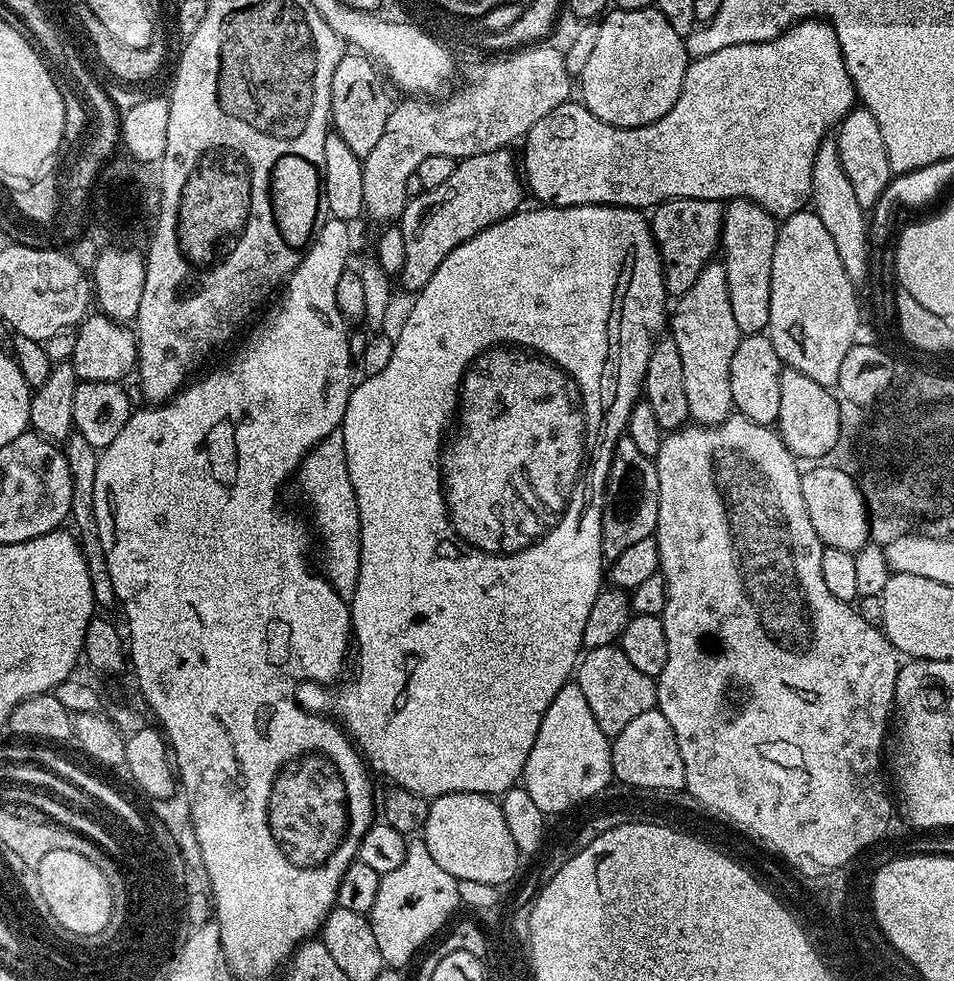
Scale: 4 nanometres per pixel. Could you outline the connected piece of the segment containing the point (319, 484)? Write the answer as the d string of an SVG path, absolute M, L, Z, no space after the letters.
M339 429L327 435L322 442L308 452L297 469L296 479L306 496L314 516L313 527L318 528L324 550L322 564L324 576L340 596L350 598L357 588L361 560L360 523L357 499L350 483L349 467L346 466L345 438Z

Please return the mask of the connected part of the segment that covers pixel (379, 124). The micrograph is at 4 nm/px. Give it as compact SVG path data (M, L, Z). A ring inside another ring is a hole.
M346 54L338 62L338 66L334 66L330 124L361 160L374 150L375 143L382 138L388 121L390 103L388 104L388 96L380 85L379 75L381 76L381 73L377 65L363 54Z

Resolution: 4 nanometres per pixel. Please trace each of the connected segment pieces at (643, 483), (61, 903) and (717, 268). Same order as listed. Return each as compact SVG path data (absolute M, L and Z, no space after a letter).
M621 438L616 441L616 450L608 462L608 475L603 477L602 484L605 484L604 505L599 509L602 514L602 550L605 561L611 562L622 554L622 550L634 546L634 542L642 542L642 538L652 536L656 531L660 483L655 459L642 454L629 438Z
M50 850L35 870L46 905L50 906L50 913L61 923L65 933L73 937L96 935L110 922L114 893L102 870L98 870L90 858L74 854L74 850Z
M713 262L698 274L698 282L686 290L684 296L675 301L676 309L670 312L670 335L678 346L678 355L682 357L682 379L686 382L686 402L689 417L702 425L720 424L733 415L732 395L730 394L730 358L738 350L742 334L734 314L730 310L730 294L726 286L726 270L723 263Z

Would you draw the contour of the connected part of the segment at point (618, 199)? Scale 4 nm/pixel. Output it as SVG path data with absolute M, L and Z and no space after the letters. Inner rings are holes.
M809 18L800 20L790 28L785 28L778 38L757 44L739 44L726 46L722 50L714 50L714 54L706 54L702 58L692 60L686 70L686 78L682 82L682 90L678 94L678 102L662 118L637 128L619 128L610 126L594 114L583 102L569 102L554 106L546 118L538 118L534 126L523 137L524 160L522 156L522 176L526 181L529 193L537 196L539 203L553 208L569 208L575 204L612 204L616 208L634 208L651 210L665 200L718 200L727 202L741 196L753 200L763 206L774 217L792 216L795 212L805 211L812 195L812 171L814 170L814 154L818 154L820 144L839 125L840 121L857 107L856 87L846 70L846 62L842 58L842 50L838 46L838 34L826 20Z

